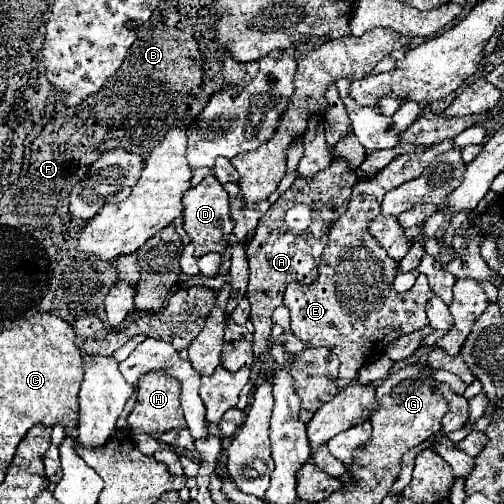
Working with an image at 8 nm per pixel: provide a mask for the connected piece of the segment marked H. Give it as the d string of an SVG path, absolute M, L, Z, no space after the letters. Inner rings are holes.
M148 371L138 381L138 395L136 405L132 413L128 415L128 423L132 427L132 433L148 433L148 435L160 435L172 429L186 427L186 419L182 415L180 407L180 381L172 379L170 375L164 375L164 371Z

